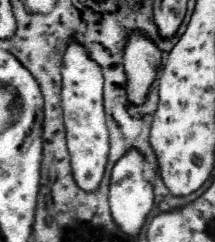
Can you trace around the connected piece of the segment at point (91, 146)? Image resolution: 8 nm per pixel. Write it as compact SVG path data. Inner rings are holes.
M70 42L61 63L61 74L61 108L66 124L72 174L76 184L84 192L96 192L96 188L104 178L104 170L108 162L108 128L106 128L104 106L102 106L102 84L104 84L102 70L94 60L86 56L80 44Z

